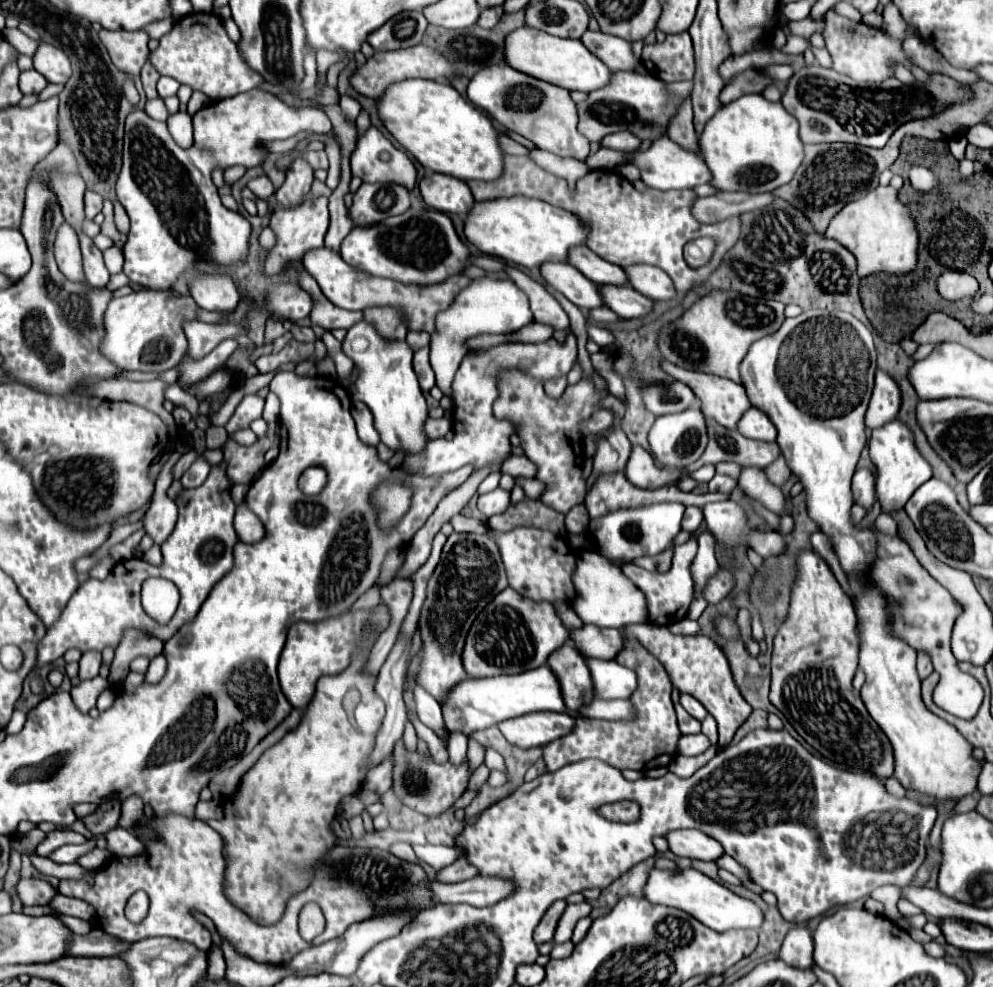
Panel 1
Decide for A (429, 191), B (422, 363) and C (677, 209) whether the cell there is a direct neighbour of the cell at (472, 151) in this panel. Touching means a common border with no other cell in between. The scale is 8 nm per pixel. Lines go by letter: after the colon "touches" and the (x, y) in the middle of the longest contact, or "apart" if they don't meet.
A: touches (446, 175)
B: apart
C: touches (495, 179)

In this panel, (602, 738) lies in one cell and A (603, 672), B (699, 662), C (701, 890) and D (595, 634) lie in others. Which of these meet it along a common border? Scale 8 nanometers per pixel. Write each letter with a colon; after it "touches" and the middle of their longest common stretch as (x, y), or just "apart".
A: touches (630, 669)
B: touches (654, 657)
C: apart
D: touches (622, 650)

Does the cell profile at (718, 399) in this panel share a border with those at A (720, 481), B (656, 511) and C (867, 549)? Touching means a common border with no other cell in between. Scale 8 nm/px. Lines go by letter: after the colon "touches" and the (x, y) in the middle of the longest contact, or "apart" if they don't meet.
A: apart
B: apart
C: touches (746, 394)

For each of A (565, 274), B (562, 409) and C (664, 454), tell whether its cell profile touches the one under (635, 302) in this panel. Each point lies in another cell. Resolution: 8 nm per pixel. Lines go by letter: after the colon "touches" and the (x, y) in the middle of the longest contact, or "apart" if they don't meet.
A: touches (602, 296)
B: apart
C: apart

